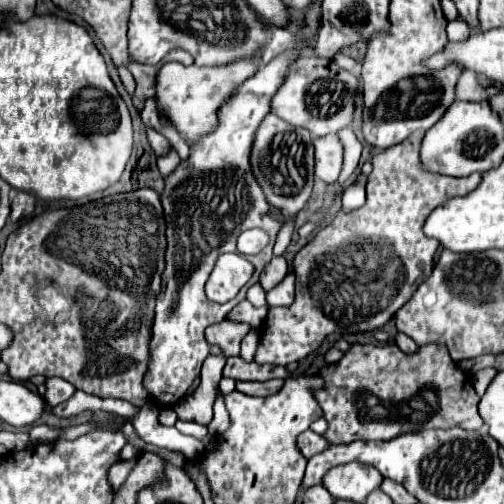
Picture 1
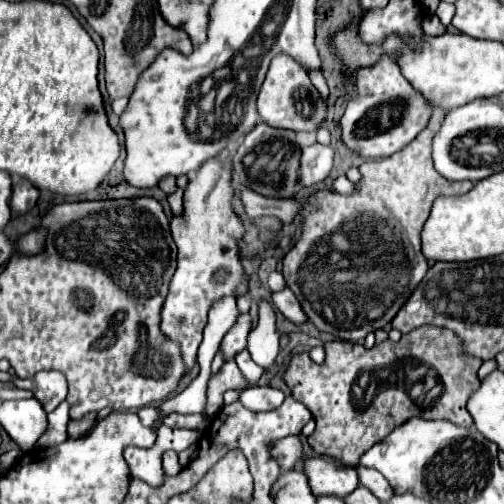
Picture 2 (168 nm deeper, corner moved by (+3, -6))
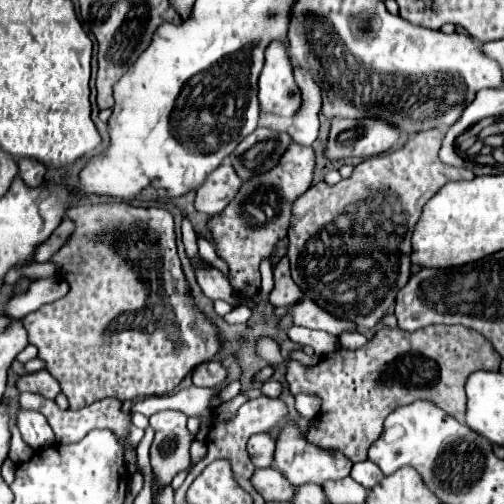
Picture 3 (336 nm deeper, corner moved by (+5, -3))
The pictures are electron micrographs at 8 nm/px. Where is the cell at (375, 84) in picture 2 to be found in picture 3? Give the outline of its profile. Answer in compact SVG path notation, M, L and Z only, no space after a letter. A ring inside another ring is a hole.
M332 119L324 155L328 159L346 157L374 157L396 145L400 133L376 119Z

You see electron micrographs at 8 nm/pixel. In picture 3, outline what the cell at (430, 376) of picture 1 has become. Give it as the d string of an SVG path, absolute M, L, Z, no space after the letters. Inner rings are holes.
M430 325L430 327L418 329L414 333L382 327L362 349L350 351L350 349L340 347L334 353L328 353L326 357L322 357L320 363L310 369L298 365L296 361L288 361L286 381L288 381L292 395L306 393L306 395L316 395L322 399L318 425L308 431L308 435L306 435L308 441L312 441L324 449L342 451L352 463L358 463L358 461L368 459L370 445L380 437L382 423L384 423L386 415L390 415L394 409L408 405L412 401L418 401L418 399L426 399L426 401L436 403L440 409L444 409L450 415L456 411L466 411L464 383L466 383L468 375L478 369L498 371L500 361L502 361L502 357L494 351L492 343L468 327Z

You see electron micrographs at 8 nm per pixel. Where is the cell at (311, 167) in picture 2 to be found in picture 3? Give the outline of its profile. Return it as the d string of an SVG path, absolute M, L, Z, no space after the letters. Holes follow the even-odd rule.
M290 143L278 165L266 173L242 181L236 197L222 213L208 221L208 231L214 241L218 259L228 265L228 281L240 299L254 299L260 291L260 263L270 259L276 243L286 237L292 217L292 203L312 185L314 151Z

